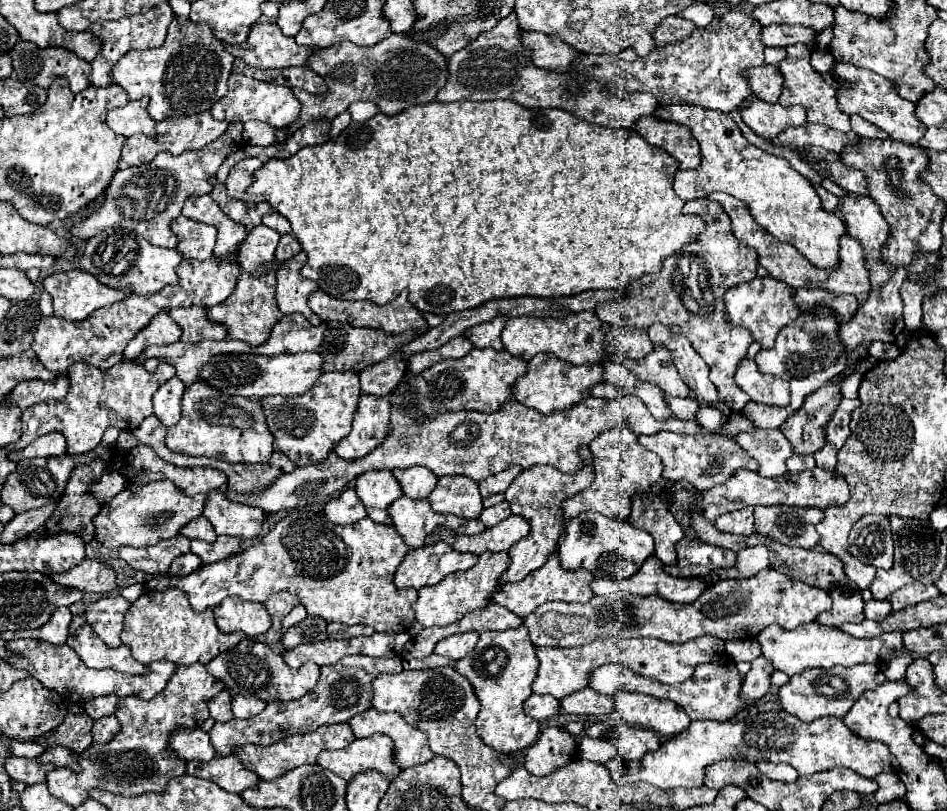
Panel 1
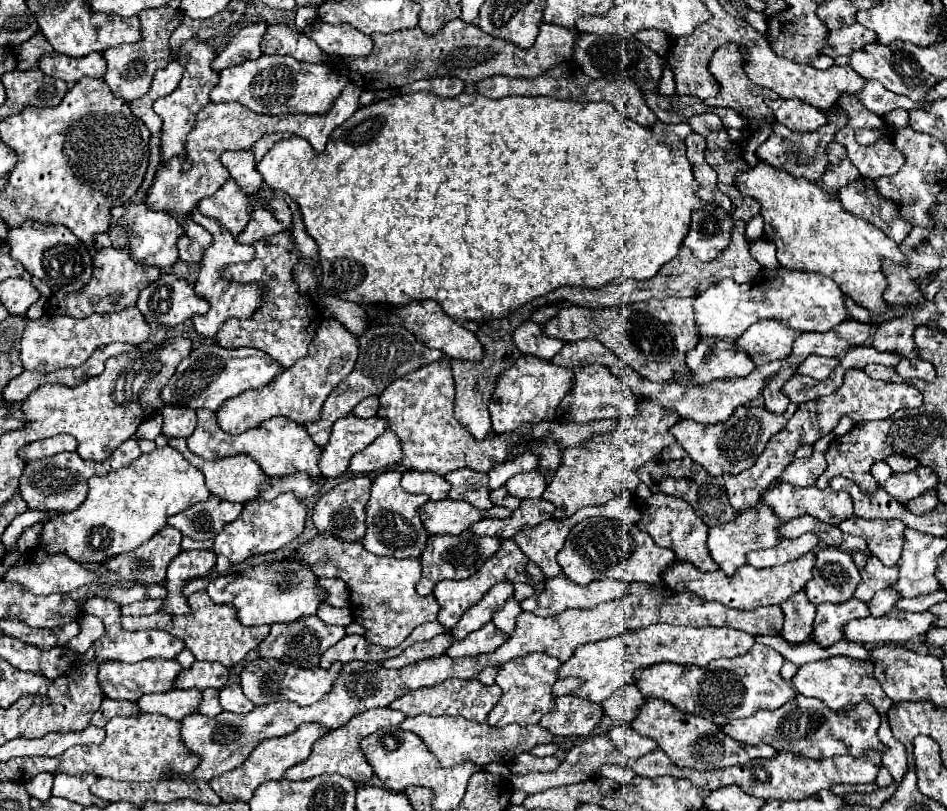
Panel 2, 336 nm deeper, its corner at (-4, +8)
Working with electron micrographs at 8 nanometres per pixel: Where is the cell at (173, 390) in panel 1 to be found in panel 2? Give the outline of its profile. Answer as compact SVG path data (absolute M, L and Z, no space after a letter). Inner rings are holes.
M164 407L162 433L166 437L190 437L196 427L196 411L188 407Z

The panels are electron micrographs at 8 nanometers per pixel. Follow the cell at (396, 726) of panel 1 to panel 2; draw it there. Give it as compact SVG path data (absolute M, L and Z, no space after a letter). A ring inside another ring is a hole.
M416 715L416 717L406 717L400 723L402 729L416 733L428 751L438 759L442 767L454 767L466 761L472 761L480 767L488 763L502 763L510 765L516 755L522 751L532 751L536 745L550 743L554 735L540 727L540 725L530 725L530 727L520 727L520 725L504 725L504 727L490 727L486 723L476 723L476 721L466 721L462 717L432 717L432 715Z

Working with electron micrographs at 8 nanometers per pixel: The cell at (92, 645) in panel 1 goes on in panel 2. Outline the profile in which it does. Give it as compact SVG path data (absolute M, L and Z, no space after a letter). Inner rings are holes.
M148 659L138 663L122 663L122 661L106 661L100 663L98 669L98 683L102 687L104 697L108 699L126 699L126 701L138 701L144 693L164 693L174 689L174 677L182 671L182 667L172 659Z

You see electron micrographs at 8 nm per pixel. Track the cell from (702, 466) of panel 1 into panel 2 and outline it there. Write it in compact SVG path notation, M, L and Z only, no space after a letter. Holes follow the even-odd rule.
M742 405L732 413L732 417L726 423L702 425L692 419L680 419L674 427L670 427L670 433L686 449L694 463L702 465L710 475L720 477L726 473L738 475L740 471L750 469L756 463L758 455L762 455L768 439L782 431L786 423L788 419L784 415L774 415L772 411L766 411L766 407Z

